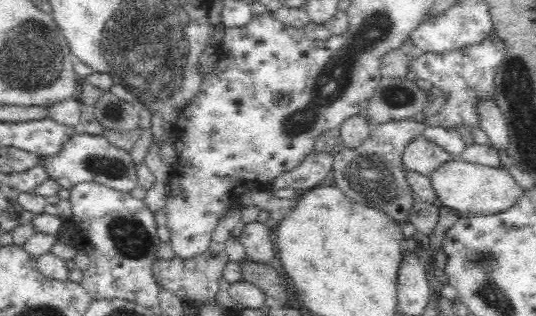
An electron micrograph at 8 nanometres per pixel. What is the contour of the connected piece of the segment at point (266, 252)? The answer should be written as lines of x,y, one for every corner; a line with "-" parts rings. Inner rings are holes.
257,220
241,227
241,235
238,239
245,248
247,260
262,266
272,266
274,244
270,233
271,229

